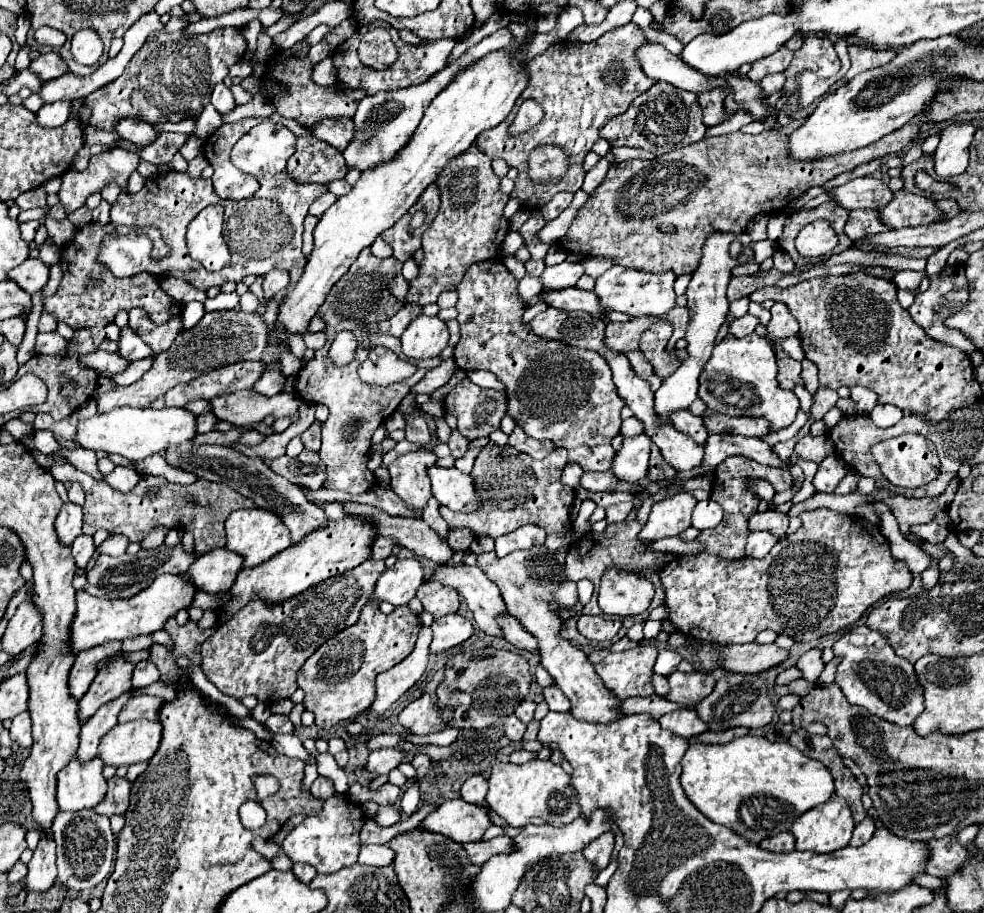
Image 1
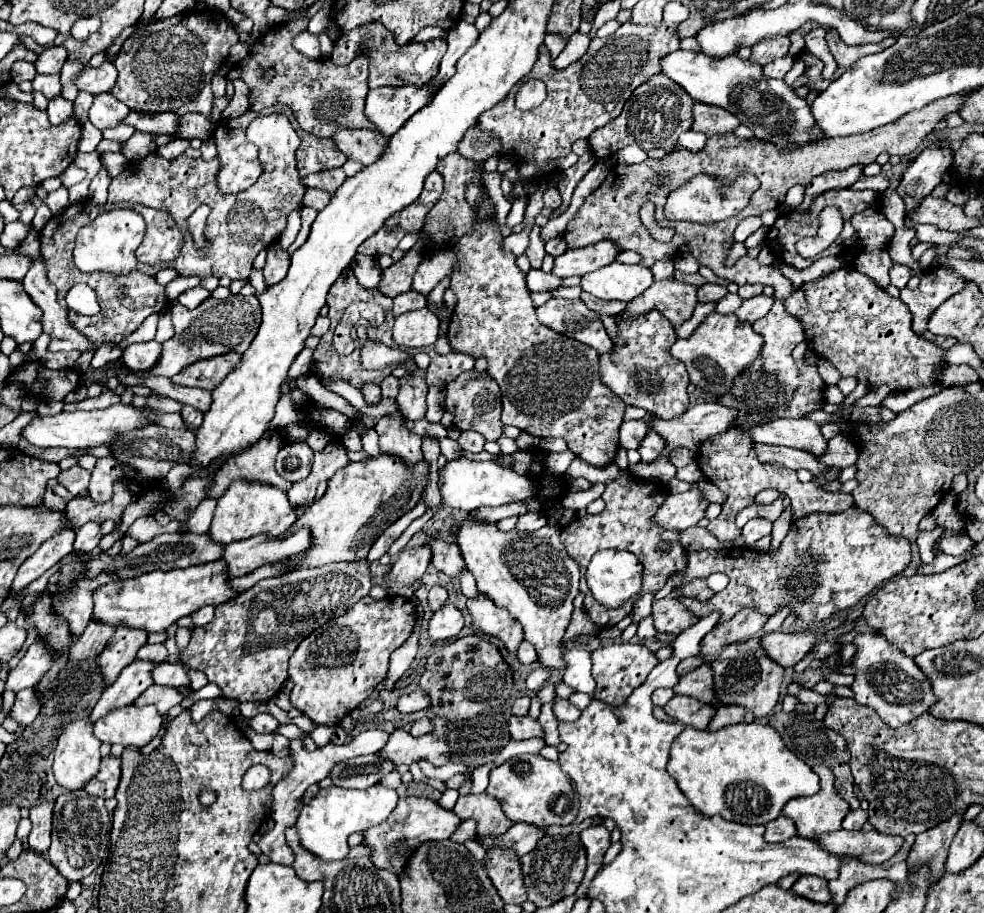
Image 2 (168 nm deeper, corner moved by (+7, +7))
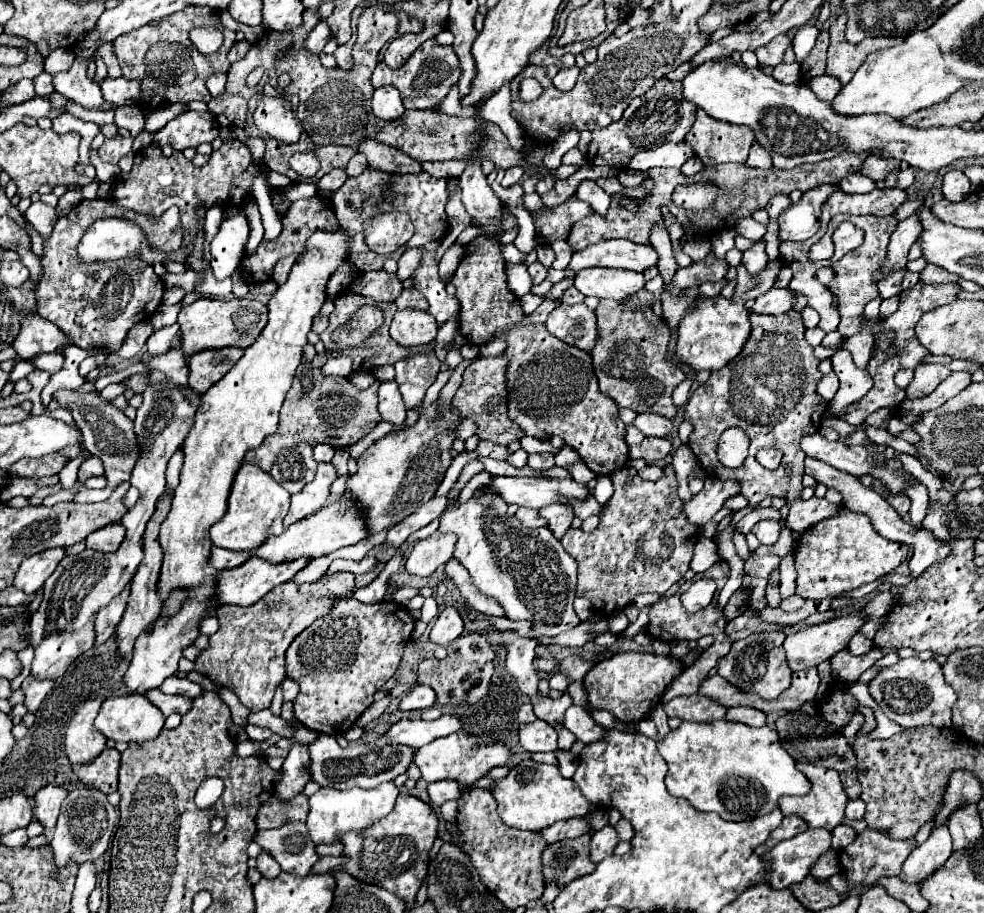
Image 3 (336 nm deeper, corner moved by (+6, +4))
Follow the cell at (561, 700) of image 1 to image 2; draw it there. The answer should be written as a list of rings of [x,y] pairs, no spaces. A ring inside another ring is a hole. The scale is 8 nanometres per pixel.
[[[556,696],[556,698],[554,698],[554,714],[556,714],[558,720],[574,722],[574,720],[580,716],[580,710],[578,710],[574,704],[570,704],[568,700]]]

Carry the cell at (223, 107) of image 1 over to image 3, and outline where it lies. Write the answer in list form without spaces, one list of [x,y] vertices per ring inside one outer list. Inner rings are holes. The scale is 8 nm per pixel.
[[[215,73],[207,79],[207,89],[213,97],[217,97],[225,91],[225,83],[227,83],[227,75],[225,73]]]

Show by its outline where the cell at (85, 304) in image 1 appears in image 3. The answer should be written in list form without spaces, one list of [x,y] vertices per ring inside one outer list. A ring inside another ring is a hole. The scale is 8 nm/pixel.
[[[85,199],[73,207],[67,217],[57,221],[51,237],[45,241],[43,277],[37,289],[39,317],[55,323],[81,349],[107,347],[117,351],[135,323],[153,317],[155,309],[161,305],[165,285],[161,277],[155,275],[153,267],[139,257],[127,257],[127,261],[99,261],[99,265],[83,265],[83,261],[75,257],[75,245],[79,245],[79,237],[83,237],[87,225],[93,225],[103,217],[127,217],[129,221],[138,224],[145,232],[147,243],[157,249],[179,249],[183,231],[177,207],[171,207],[160,218],[151,218],[119,207],[113,201]],[[103,283],[107,283],[107,287],[103,287]]]

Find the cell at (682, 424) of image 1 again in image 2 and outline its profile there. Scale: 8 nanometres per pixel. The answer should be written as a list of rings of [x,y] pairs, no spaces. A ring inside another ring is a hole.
[[[650,310],[638,318],[616,318],[616,322],[620,336],[614,340],[614,352],[600,356],[602,382],[626,404],[658,414],[662,420],[682,416],[688,410],[686,386],[690,380],[686,366],[682,366],[682,362],[670,354],[670,346],[676,342],[670,320],[658,310]]]

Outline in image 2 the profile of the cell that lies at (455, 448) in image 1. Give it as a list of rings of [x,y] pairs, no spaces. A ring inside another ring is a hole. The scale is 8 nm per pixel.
[[[460,432],[458,446],[466,452],[482,452],[486,440],[478,432]]]

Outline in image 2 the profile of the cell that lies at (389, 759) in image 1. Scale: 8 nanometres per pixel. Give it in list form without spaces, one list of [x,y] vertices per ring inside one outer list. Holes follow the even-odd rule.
[[[394,730],[390,734],[390,742],[386,742],[386,748],[378,750],[378,754],[386,754],[386,758],[394,762],[394,766],[400,766],[400,764],[410,766],[418,758],[426,758],[436,766],[442,766],[448,762],[446,758],[448,746],[444,740],[432,734],[414,738],[410,732],[404,732],[404,730]]]

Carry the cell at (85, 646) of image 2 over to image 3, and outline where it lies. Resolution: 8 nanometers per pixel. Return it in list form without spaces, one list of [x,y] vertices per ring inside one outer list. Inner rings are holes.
[[[129,587],[123,589],[123,591],[121,591],[117,597],[113,597],[113,601],[111,601],[107,607],[103,607],[101,613],[97,615],[97,621],[95,621],[95,631],[97,631],[95,645],[101,645],[103,641],[107,641],[107,639],[115,633],[115,629],[117,629],[121,617],[123,617],[123,611],[125,611],[125,607],[127,607],[129,593],[131,593]]]

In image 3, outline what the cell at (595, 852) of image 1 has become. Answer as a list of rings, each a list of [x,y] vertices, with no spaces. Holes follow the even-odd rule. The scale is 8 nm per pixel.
[[[607,825],[601,831],[595,831],[591,837],[591,861],[599,863],[605,857],[613,855],[613,849],[617,847],[617,843],[619,843],[619,837],[615,827]]]

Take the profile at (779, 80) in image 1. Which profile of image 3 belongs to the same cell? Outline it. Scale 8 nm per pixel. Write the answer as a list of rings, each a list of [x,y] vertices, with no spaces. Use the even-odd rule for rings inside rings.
[[[781,63],[775,67],[773,77],[781,83],[799,83],[799,63]]]

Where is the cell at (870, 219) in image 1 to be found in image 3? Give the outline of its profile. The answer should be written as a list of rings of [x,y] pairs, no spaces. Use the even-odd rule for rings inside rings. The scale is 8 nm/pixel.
[[[865,215],[865,217],[849,217],[851,223],[855,223],[857,227],[861,227],[865,231],[865,241],[863,245],[858,247],[853,252],[847,253],[839,261],[832,263],[831,268],[835,277],[833,281],[829,283],[829,289],[831,293],[839,299],[839,313],[841,316],[841,323],[839,323],[839,333],[847,339],[855,333],[861,331],[861,315],[863,315],[863,309],[873,297],[878,296],[877,284],[871,281],[871,275],[881,269],[883,264],[883,257],[887,255],[887,243],[889,243],[889,237],[891,233],[895,231],[897,227],[897,219],[895,217],[873,217],[873,215]]]

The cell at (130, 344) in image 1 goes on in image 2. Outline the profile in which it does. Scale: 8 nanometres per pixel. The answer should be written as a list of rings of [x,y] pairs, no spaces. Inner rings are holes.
[[[156,340],[130,344],[130,346],[122,352],[122,362],[124,362],[132,372],[150,370],[150,368],[156,364],[160,352],[162,352],[162,344],[156,342]]]

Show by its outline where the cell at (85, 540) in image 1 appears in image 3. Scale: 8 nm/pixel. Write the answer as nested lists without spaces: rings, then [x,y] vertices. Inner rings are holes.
[[[115,523],[115,525],[107,525],[103,529],[93,531],[91,537],[87,537],[85,541],[87,541],[89,549],[109,553],[109,551],[119,549],[123,539],[125,539],[125,527],[121,523]]]

